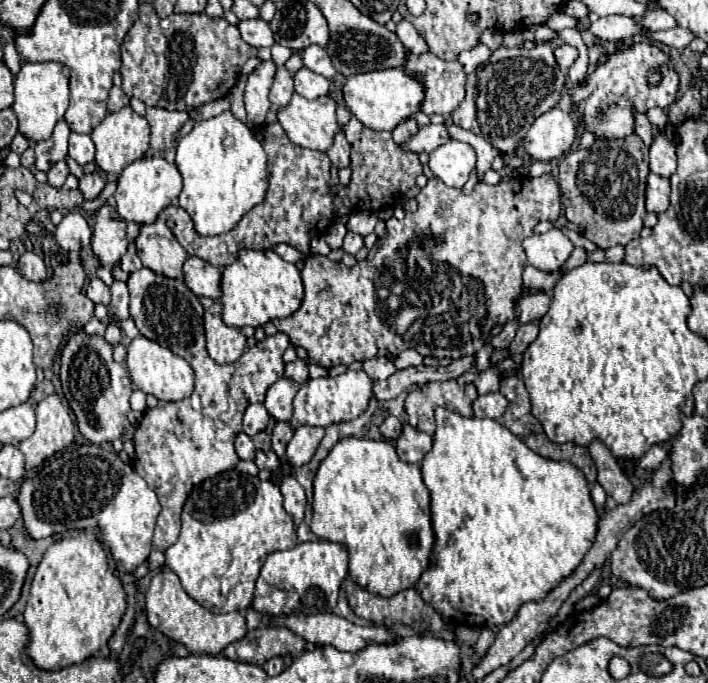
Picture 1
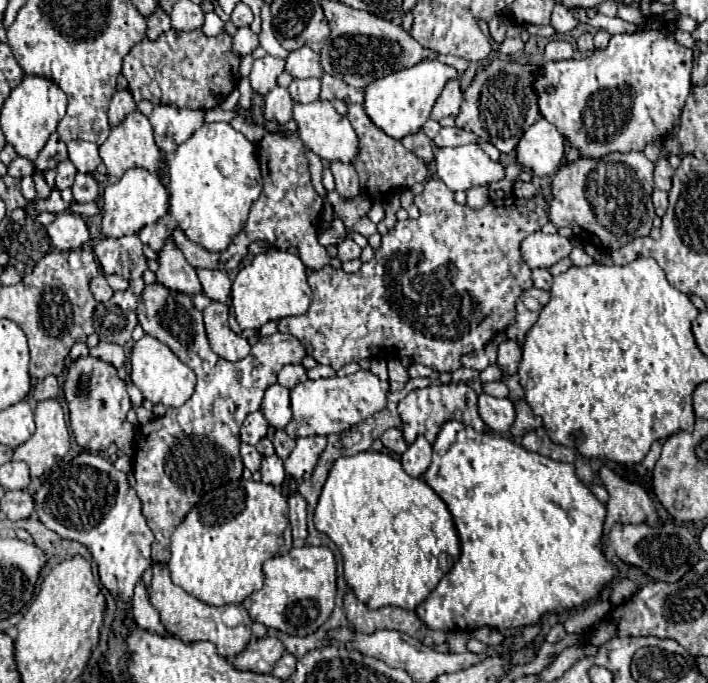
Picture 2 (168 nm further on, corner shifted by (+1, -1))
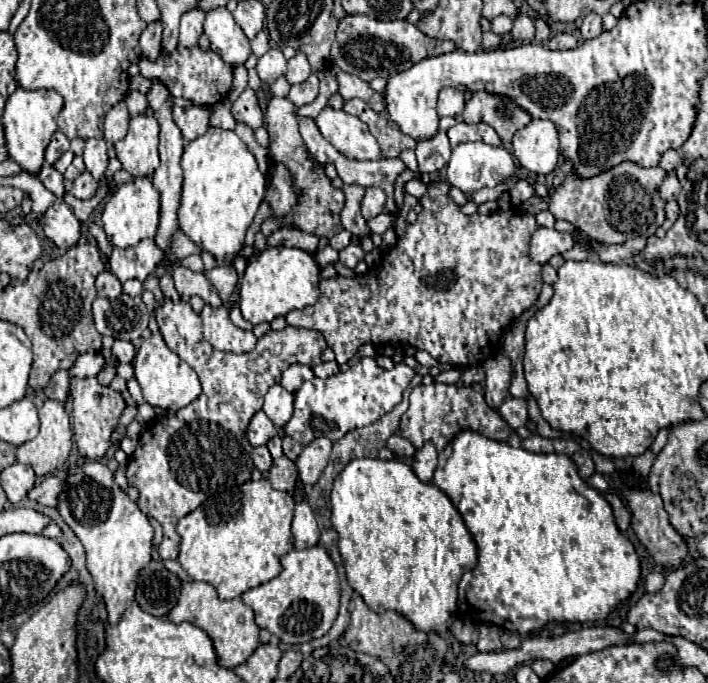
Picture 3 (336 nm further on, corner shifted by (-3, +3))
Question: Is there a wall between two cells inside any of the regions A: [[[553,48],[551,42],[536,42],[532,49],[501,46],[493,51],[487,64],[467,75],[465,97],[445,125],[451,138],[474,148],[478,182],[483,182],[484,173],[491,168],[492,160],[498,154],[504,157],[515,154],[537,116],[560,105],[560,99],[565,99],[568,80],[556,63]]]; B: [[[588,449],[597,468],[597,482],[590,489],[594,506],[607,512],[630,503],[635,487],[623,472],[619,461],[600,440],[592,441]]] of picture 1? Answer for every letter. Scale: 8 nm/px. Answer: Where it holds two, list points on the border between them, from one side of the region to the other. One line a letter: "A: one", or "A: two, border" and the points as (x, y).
A: two, border (449, 119), (458, 126), (485, 138), (499, 153)
B: two, border (597, 481), (605, 493), (605, 501), (601, 509)

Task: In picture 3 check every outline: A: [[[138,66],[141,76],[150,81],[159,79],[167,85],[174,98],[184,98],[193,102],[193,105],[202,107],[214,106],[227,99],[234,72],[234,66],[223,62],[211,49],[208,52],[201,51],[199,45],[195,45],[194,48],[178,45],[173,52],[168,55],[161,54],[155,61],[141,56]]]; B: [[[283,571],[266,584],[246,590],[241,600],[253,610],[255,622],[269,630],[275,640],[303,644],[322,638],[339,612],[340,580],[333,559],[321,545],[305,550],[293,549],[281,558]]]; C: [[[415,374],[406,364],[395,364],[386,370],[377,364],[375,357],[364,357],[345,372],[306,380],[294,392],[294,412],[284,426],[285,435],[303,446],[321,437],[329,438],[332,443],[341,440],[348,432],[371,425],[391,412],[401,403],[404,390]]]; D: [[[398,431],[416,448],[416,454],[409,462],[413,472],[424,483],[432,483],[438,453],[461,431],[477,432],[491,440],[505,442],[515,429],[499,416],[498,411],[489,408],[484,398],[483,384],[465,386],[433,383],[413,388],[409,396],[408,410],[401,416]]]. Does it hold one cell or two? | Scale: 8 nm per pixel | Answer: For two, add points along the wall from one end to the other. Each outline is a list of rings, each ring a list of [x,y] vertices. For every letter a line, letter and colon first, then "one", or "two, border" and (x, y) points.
A: one
B: one
C: one
D: two, border (416, 449), (427, 440), (434, 446), (437, 453)

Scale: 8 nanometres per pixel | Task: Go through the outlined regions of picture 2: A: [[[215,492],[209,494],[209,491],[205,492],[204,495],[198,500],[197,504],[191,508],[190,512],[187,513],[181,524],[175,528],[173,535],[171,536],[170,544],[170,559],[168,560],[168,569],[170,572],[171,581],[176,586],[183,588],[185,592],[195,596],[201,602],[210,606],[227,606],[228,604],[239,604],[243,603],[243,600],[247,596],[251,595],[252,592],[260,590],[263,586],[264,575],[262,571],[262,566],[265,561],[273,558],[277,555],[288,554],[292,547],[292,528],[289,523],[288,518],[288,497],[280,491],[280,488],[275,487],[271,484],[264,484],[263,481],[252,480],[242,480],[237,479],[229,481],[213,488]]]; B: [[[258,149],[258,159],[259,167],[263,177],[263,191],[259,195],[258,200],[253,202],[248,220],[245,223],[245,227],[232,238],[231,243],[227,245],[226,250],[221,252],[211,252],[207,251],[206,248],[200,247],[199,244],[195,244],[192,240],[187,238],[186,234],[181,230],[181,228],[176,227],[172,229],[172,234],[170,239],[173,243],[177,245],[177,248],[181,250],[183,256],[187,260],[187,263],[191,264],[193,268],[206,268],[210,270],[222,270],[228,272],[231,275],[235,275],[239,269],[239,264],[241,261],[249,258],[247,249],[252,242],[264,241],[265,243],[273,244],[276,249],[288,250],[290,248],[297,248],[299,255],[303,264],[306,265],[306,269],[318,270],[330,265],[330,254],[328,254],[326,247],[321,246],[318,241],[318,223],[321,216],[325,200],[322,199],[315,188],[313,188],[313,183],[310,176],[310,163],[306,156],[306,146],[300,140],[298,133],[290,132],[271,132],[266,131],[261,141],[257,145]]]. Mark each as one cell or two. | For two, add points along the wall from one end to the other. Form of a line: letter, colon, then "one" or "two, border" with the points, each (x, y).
A: one
B: one

